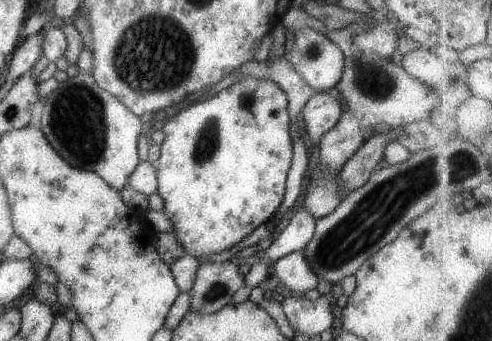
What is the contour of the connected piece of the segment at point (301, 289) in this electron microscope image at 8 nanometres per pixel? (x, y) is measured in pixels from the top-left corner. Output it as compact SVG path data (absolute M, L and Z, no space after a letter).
M302 250L291 252L279 258L274 264L275 275L296 295L303 295L317 284L316 275L309 269Z

